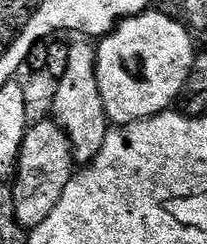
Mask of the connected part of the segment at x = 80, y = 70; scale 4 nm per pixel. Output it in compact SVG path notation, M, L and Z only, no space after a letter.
M74 39L69 42L68 67L62 77L57 78L54 89L53 120L66 133L70 146L74 149L74 159L78 163L89 163L104 145L108 132L108 122L104 103L100 99L100 83L96 73L95 46L86 39Z

